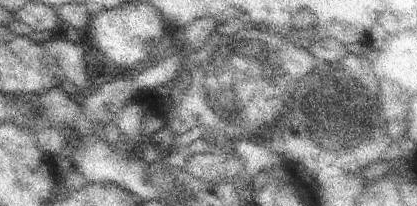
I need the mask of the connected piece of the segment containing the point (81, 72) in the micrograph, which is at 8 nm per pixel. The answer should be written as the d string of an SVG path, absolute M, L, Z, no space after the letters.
M56 35L42 44L65 73L66 79L71 80L77 87L80 97L86 96L82 95L88 87L84 49L79 44L72 44Z

